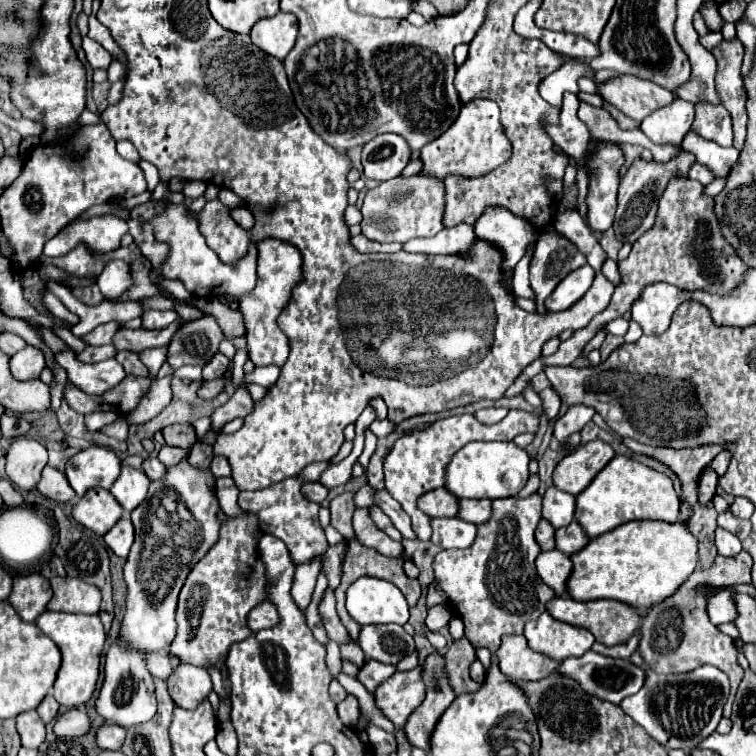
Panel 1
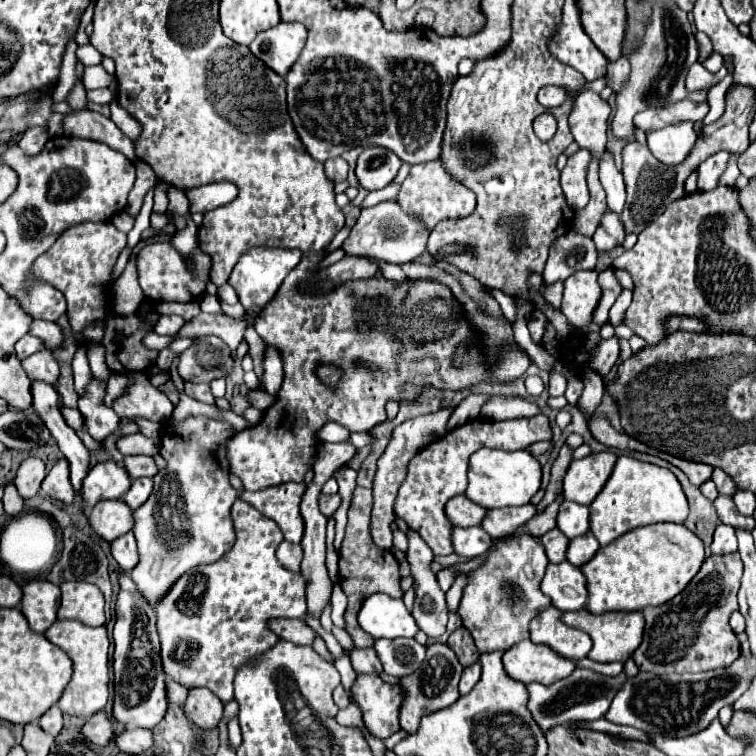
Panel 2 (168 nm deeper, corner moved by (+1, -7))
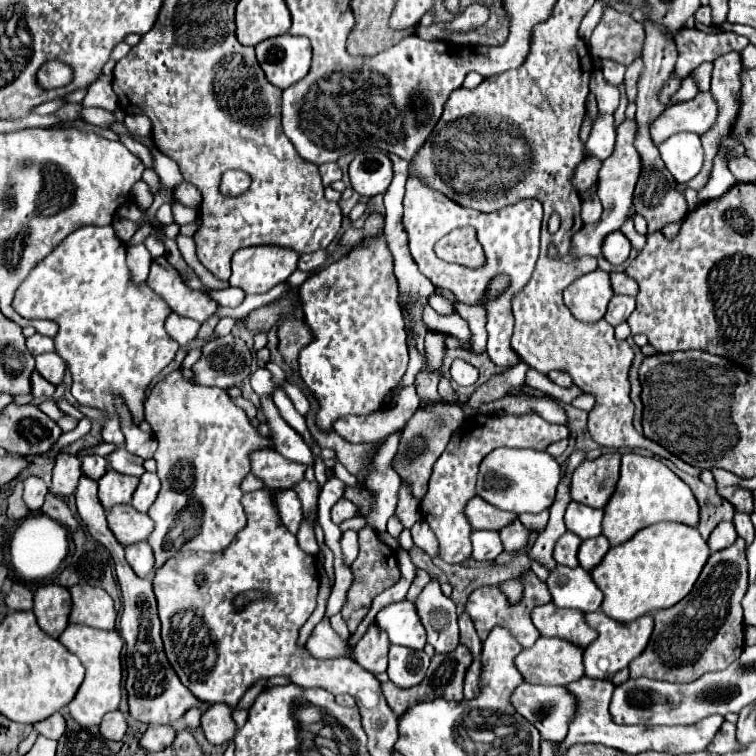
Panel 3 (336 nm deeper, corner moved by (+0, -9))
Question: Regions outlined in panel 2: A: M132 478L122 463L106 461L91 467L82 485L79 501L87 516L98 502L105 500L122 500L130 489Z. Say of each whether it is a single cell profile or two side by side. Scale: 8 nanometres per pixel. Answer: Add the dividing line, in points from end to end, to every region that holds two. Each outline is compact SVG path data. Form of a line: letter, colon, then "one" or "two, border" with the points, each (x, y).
A: one

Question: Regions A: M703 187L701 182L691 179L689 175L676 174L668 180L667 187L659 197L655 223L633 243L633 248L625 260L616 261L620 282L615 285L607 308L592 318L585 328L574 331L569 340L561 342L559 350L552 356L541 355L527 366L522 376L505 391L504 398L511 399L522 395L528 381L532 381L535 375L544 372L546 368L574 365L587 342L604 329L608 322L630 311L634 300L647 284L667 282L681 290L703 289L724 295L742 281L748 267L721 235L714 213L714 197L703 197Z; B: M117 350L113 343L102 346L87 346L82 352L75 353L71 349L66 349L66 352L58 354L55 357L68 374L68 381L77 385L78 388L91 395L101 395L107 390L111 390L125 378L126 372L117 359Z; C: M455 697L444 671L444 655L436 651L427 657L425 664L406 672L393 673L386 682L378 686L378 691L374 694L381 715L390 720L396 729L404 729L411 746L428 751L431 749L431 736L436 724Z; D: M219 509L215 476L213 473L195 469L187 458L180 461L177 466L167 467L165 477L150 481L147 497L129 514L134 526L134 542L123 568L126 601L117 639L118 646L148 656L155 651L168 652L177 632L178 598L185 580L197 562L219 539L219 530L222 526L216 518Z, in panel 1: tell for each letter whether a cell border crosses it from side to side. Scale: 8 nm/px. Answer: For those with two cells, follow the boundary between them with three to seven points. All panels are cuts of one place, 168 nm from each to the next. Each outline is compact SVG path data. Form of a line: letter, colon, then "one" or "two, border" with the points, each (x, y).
A: one
B: two, border (76, 353), (75, 357), (83, 363), (95, 363), (113, 356), (116, 358)
C: two, border (422, 665), (421, 677), (425, 688), (425, 696), (404, 723), (404, 728)
D: one

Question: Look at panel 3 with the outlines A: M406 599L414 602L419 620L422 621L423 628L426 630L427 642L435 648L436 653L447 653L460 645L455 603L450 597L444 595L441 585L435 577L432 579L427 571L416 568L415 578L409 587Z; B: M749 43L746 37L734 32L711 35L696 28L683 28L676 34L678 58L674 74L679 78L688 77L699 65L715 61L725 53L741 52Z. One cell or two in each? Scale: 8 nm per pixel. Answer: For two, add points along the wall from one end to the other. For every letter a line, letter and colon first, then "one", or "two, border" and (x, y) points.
A: two, border (430, 578), (422, 587), (414, 602)
B: one

